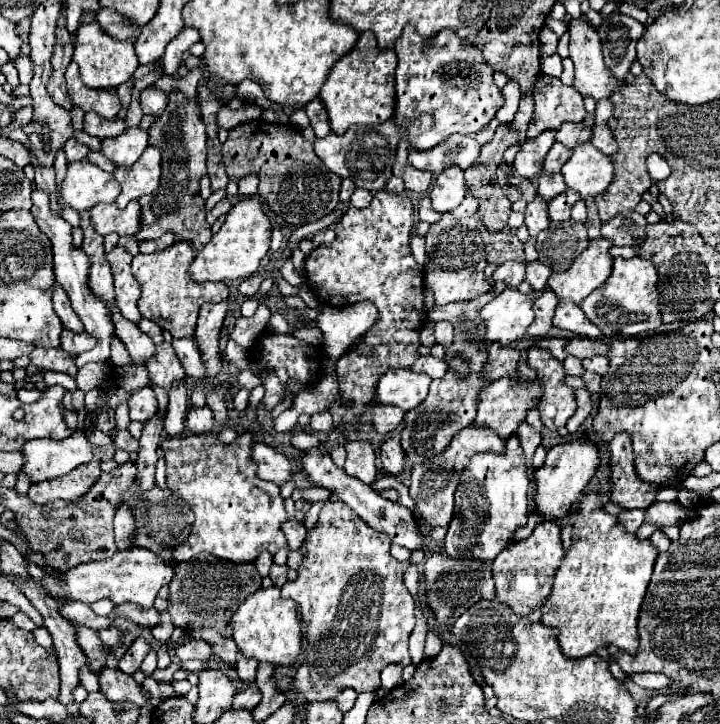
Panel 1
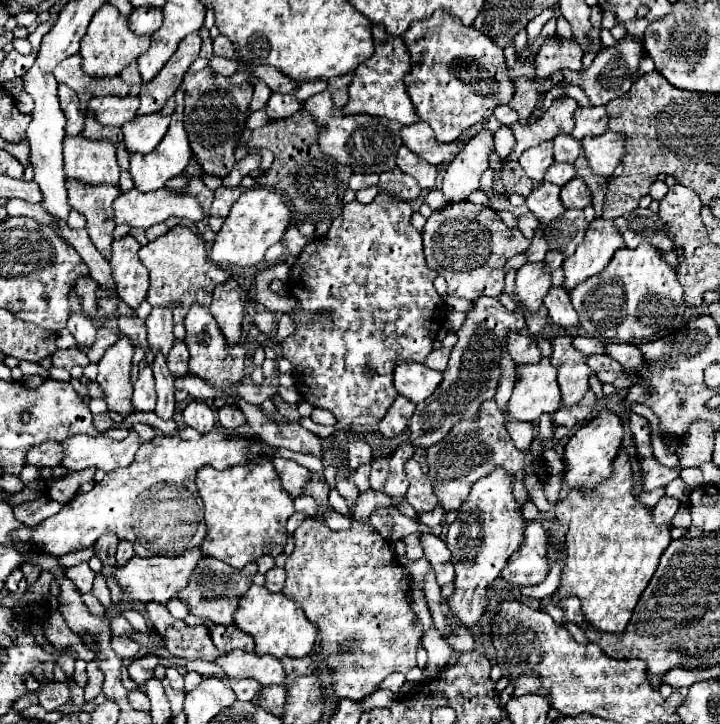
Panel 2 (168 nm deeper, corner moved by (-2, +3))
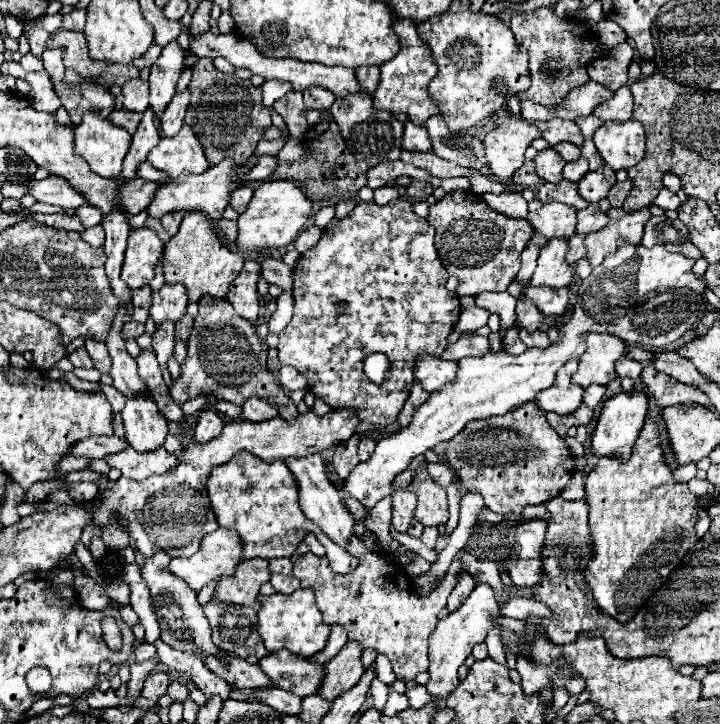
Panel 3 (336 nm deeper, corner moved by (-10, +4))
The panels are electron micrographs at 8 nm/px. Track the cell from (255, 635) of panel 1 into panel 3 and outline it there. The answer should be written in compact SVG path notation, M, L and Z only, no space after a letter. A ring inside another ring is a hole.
M296 590L294 594L274 594L274 596L260 596L260 612L258 612L258 634L264 640L264 646L272 652L280 648L288 648L294 654L302 656L314 656L320 650L324 650L328 636L330 636L330 626L324 624L322 614L316 606L312 590Z

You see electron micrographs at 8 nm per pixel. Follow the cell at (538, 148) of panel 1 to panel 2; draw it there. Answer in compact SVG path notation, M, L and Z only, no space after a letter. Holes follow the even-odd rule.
M552 141L540 143L540 145L536 145L536 147L526 149L526 151L520 155L518 163L522 165L522 169L526 171L526 175L528 175L530 179L542 181L544 171L554 163L554 159L552 159Z

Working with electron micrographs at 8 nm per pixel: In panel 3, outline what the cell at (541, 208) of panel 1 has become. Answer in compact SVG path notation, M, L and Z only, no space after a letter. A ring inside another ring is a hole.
M562 180L560 184L542 184L538 194L536 194L544 204L548 202L562 202L574 208L584 208L588 202L584 202L584 198L580 198L576 184Z

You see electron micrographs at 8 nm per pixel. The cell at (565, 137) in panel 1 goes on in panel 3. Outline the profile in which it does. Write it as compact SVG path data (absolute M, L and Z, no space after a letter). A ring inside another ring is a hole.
M622 86L614 92L612 98L604 100L602 104L596 106L596 110L592 112L594 116L598 116L600 120L618 120L624 122L632 116L632 92L628 86Z

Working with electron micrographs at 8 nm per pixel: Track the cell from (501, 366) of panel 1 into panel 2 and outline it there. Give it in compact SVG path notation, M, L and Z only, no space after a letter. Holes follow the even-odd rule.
M510 331L510 335L506 335L508 339L508 355L512 357L512 361L516 365L522 363L538 363L540 361L540 351L536 345L536 339L528 333L520 333L520 331Z

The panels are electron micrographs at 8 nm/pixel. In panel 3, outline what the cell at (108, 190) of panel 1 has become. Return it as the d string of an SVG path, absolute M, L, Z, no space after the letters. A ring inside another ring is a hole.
M88 110L88 114L82 116L82 124L76 126L74 136L76 136L76 146L74 146L76 154L90 164L90 170L94 174L100 174L102 178L116 178L116 180L120 178L122 162L124 162L124 156L128 154L130 140L132 140L128 130L112 124L110 118L102 116L98 110Z

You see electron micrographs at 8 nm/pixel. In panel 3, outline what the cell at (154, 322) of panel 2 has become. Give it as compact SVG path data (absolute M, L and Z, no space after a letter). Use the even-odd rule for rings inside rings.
M164 284L160 292L152 292L152 306L150 316L156 324L170 318L172 322L178 322L188 304L188 292L180 284Z

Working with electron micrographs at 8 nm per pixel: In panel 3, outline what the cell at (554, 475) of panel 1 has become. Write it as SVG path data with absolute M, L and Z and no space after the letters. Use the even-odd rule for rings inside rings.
M630 390L630 392L618 392L612 398L608 398L602 406L594 436L592 436L592 446L590 450L602 458L602 456L612 456L612 458L626 458L632 452L632 446L636 438L640 436L640 430L644 426L644 418L648 412L648 394L640 390Z

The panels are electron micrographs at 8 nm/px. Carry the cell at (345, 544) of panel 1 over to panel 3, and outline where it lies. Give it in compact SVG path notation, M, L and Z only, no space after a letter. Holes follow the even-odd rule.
M354 536L350 542L348 542L348 550L352 556L360 558L360 566L346 574L346 576L340 576L340 574L334 574L328 560L326 558L318 558L314 554L304 554L300 556L296 562L294 562L294 576L302 582L302 588L310 588L314 590L316 594L316 604L324 616L324 622L334 626L334 624L340 624L348 630L348 638L350 640L356 640L360 642L364 648L372 646L376 648L378 652L386 654L392 662L392 668L394 668L394 674L396 678L400 680L414 680L418 672L424 672L428 670L428 638L430 634L434 632L436 628L436 622L438 622L438 612L446 606L446 598L448 594L452 592L452 586L456 586L456 574L462 574L462 572L468 572L468 566L462 562L460 556L456 556L446 572L446 578L442 580L442 584L432 592L432 596L428 598L418 598L412 588L410 588L410 580L406 578L404 570L398 566L398 564L390 564L386 554L376 554L376 552L368 552L364 548L364 542Z

